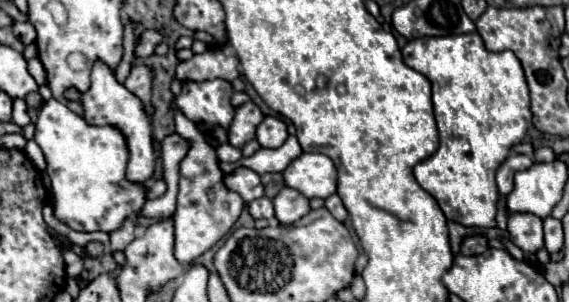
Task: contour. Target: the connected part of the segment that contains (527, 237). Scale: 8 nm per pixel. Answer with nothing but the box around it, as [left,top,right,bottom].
[508,214,544,252]

